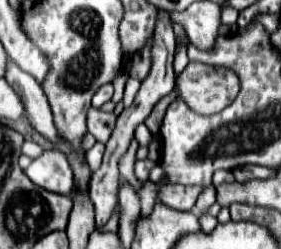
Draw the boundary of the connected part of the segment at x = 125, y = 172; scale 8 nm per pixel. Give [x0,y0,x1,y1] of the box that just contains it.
[119,139,143,191]

